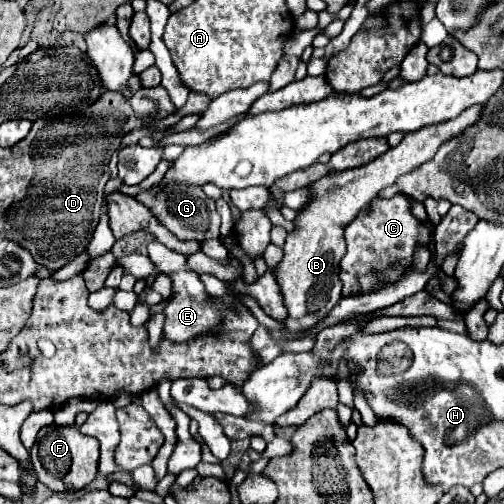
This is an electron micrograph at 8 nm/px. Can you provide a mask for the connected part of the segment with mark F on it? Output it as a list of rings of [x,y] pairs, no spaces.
[[[49,425],[39,431],[37,443],[31,447],[31,467],[37,479],[45,483],[51,491],[83,489],[95,475],[99,463],[99,441],[83,435],[77,427]]]

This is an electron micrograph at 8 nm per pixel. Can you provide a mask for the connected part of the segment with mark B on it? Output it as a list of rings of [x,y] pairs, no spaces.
[[[471,105],[467,111],[459,115],[459,119],[451,119],[447,123],[439,123],[435,127],[423,127],[415,133],[407,133],[403,141],[389,149],[379,159],[347,171],[331,171],[325,177],[311,183],[307,189],[311,193],[309,203],[297,211],[295,229],[289,231],[283,259],[277,265],[277,283],[287,307],[287,319],[283,321],[289,333],[311,331],[319,323],[325,321],[329,311],[341,299],[341,279],[339,279],[339,263],[345,255],[345,239],[343,229],[355,215],[367,207],[381,189],[393,185],[401,175],[417,169],[419,165],[433,159],[437,149],[449,139],[461,135],[467,127],[471,127],[481,117],[483,105]]]

